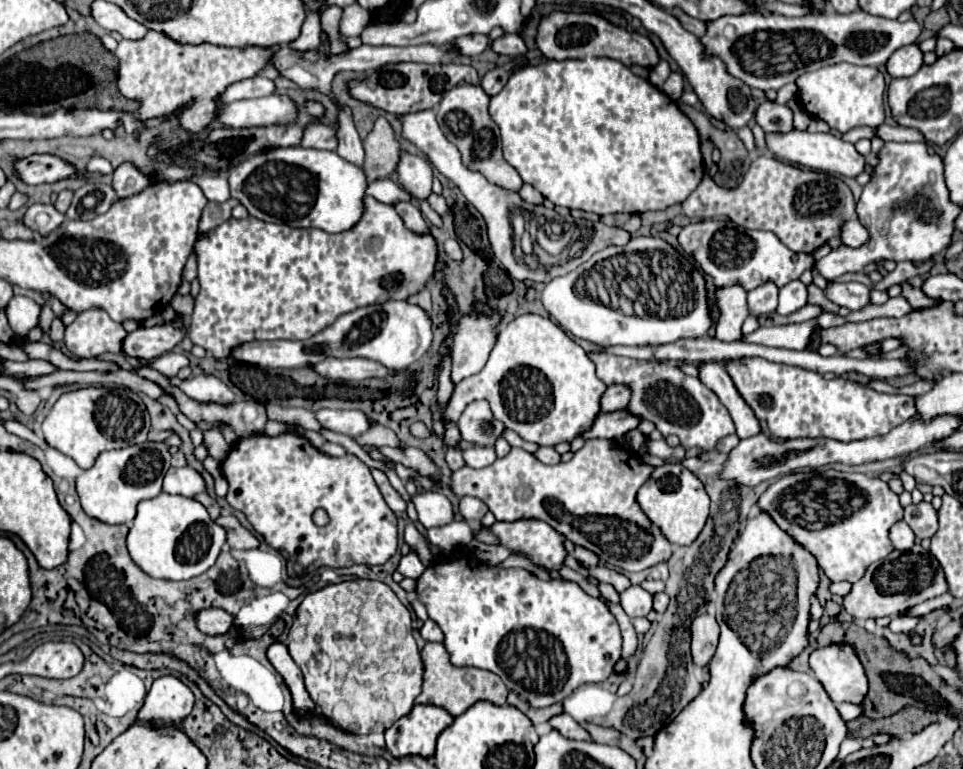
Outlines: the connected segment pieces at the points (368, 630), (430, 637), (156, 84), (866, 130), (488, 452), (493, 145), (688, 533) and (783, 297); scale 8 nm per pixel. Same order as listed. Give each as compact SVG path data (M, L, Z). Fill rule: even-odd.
M351 579L351 581L343 581L343 583L335 583L335 585L325 585L323 589L319 591L313 591L309 593L301 605L297 607L297 613L295 613L295 621L293 621L293 627L289 629L289 635L287 635L287 649L293 657L293 661L301 667L303 671L303 677L305 677L305 689L309 691L317 711L327 717L331 723L335 723L337 727L341 727L343 731L351 733L351 735L369 735L375 725L383 725L383 729L391 727L397 719L405 717L411 713L413 705L415 705L415 697L421 693L421 685L423 685L423 661L421 661L421 655L419 655L419 649L417 649L417 643L411 635L411 611L399 601L399 597L393 593L393 589L383 583L383 581L371 581L371 579ZM387 673L395 673L395 679L385 679Z
M431 619L425 621L425 625L421 627L421 635L425 641L443 641L443 631L439 629L439 625Z
M149 31L139 41L121 41L115 49L119 59L119 91L127 99L139 99L141 109L137 111L139 117L155 117L155 115L169 115L175 107L185 105L187 101L195 99L197 103L191 105L187 111L181 113L181 127L199 133L207 123L213 121L217 105L213 99L231 83L255 77L261 67L265 67L271 59L273 49L263 47L245 47L245 49L231 49L231 47L217 47L211 43L189 45L177 43L165 33Z
M855 127L851 129L851 131L847 131L847 133L843 135L843 139L845 139L845 141L851 141L851 143L857 143L857 141L863 139L863 137L873 139L873 135L875 135L875 129L871 129L871 127Z
M473 447L473 449L463 451L463 459L465 459L465 463L467 463L469 467L473 467L473 469L483 469L483 467L491 465L491 463L497 459L497 455L495 455L495 449L493 449L493 447L491 447L491 449Z
M461 83L461 85L453 87L451 91L447 91L443 95L443 101L437 105L437 121L439 121L439 127L445 133L445 137L453 145L457 145L457 149L463 155L463 163L469 169L475 169L475 171L483 173L491 183L495 183L499 187L505 187L505 189L511 189L511 191L519 191L523 179L505 161L505 157L501 153L499 127L491 119L489 97L485 95L483 89L467 85L467 83Z
M661 465L655 469L655 473L649 477L649 481L639 489L637 501L643 509L643 513L661 527L663 535L675 543L675 545L691 545L701 529L705 527L705 521L709 517L709 497L703 487L703 483L685 469L683 465Z
M791 281L779 289L779 315L791 315L807 305L807 287L801 281Z

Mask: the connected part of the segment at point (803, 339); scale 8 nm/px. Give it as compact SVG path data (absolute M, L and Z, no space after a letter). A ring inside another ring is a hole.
M815 321L783 325L783 327L759 327L755 333L745 335L747 343L759 343L767 347L783 347L783 349L807 349L811 345Z

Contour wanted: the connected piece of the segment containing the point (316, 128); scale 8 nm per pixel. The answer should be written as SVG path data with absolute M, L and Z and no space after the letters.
M315 123L311 125L311 129L307 129L307 133L303 133L301 145L313 147L313 149L335 151L337 149L337 129L323 125L323 123Z

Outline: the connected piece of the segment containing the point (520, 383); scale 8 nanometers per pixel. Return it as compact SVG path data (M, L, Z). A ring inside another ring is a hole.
M521 315L499 331L497 345L491 351L487 365L477 375L471 375L455 385L455 397L451 397L451 421L457 421L459 413L473 399L485 399L491 403L495 417L503 421L507 429L519 433L525 441L553 447L557 443L571 443L575 437L581 437L593 427L601 411L599 401L605 389L607 385L595 375L595 363L561 327L539 315Z

